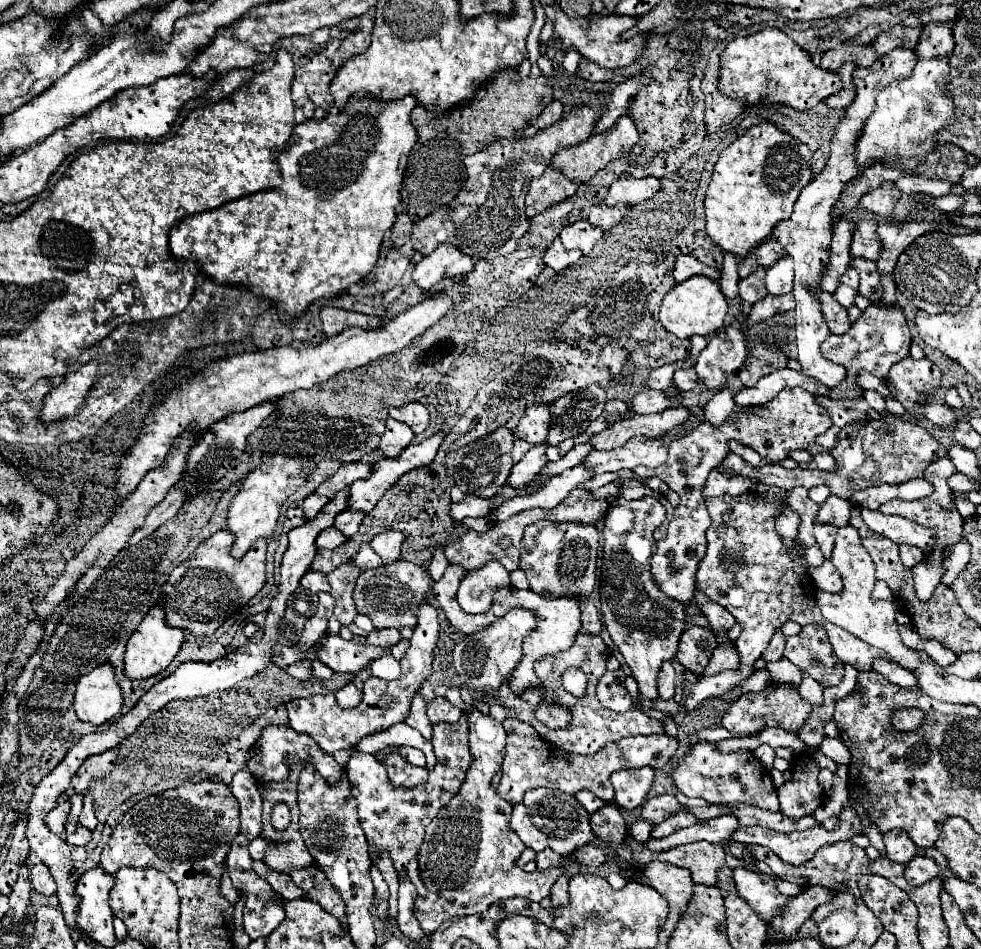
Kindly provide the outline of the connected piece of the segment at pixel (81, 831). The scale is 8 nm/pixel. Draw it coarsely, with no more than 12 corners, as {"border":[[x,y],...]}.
{"border":[[77,827],[63,837],[69,845],[87,845],[91,831]]}

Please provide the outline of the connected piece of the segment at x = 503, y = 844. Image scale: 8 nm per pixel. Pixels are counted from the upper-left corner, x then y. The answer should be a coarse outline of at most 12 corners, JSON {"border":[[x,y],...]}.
{"border":[[467,709],[467,781],[417,855],[425,933],[501,899],[549,897],[525,873],[513,807],[491,789],[505,729]]}

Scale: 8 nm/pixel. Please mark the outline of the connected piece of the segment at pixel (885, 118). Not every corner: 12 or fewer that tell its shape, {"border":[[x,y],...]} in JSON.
{"border":[[947,55],[893,81],[855,145],[859,171],[917,175],[957,119]]}

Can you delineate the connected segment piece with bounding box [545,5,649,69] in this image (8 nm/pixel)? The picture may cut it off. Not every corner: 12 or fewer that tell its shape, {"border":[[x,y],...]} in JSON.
{"border":[[545,7],[553,45],[577,49],[601,67],[627,67],[643,55],[647,33],[621,35],[639,17],[569,19]]}

